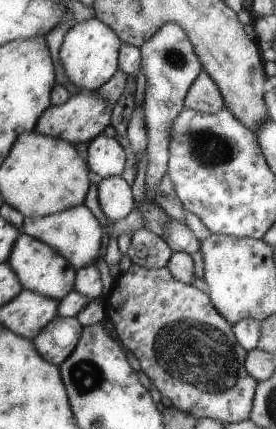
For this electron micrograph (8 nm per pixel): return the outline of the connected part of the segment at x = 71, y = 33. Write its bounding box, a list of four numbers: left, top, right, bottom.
[59,17,121,92]

